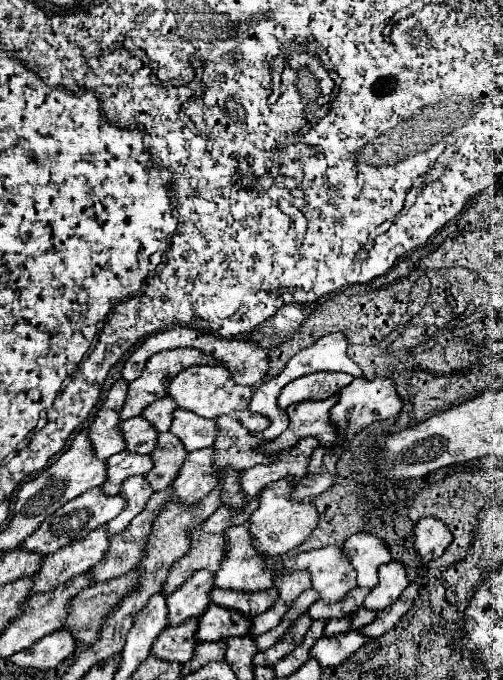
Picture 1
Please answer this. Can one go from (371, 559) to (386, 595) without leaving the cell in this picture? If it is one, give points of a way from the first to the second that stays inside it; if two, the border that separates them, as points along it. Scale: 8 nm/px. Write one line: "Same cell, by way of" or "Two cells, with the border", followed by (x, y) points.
Two cells, with the border (370, 589), (376, 588), (378, 586), (378, 569), (383, 564), (388, 564), (389, 562), (392, 562), (394, 559)

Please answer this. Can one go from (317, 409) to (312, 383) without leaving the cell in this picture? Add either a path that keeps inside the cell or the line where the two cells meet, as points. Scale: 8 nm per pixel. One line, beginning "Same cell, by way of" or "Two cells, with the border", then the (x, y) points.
Two cells, with the border (286, 410), (287, 408), (289, 408), (289, 406), (297, 404), (297, 402), (302, 402), (303, 400), (324, 400), (326, 397), (338, 395)

